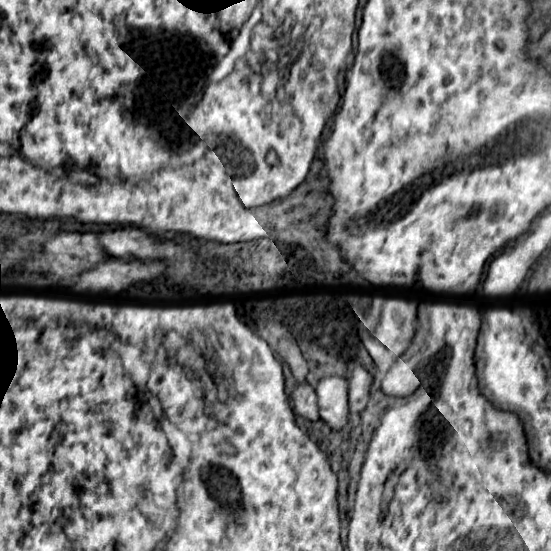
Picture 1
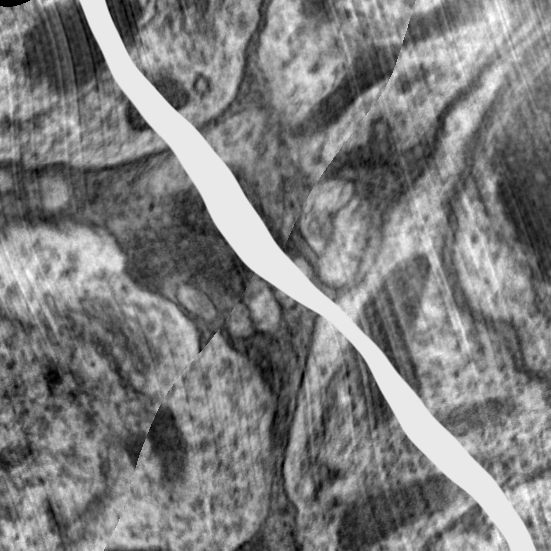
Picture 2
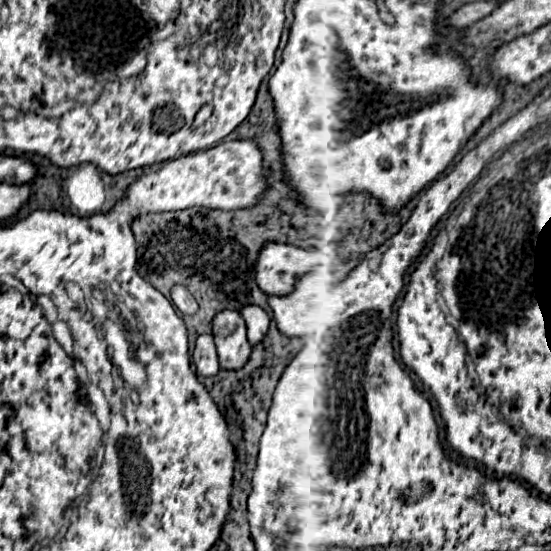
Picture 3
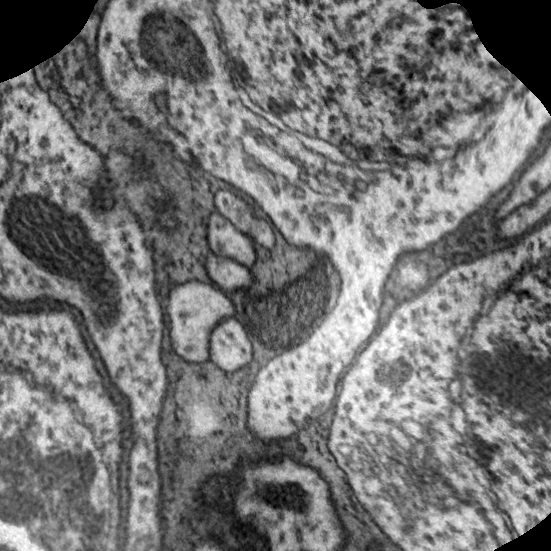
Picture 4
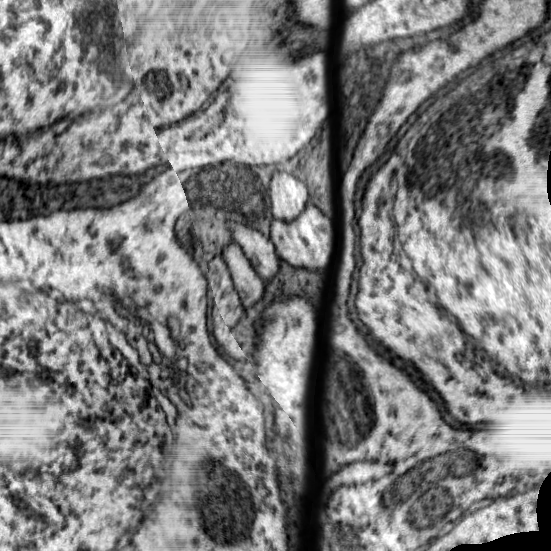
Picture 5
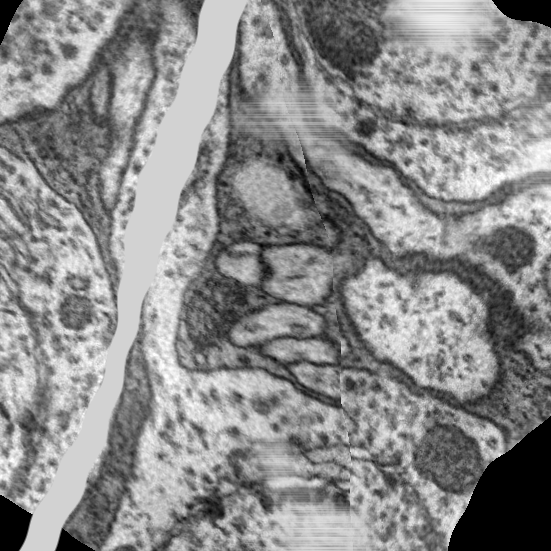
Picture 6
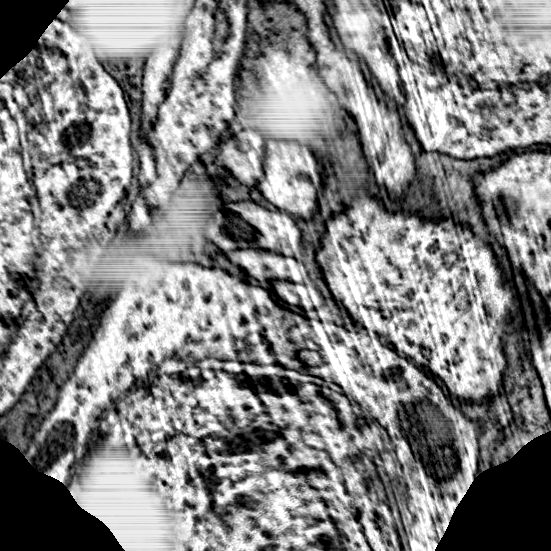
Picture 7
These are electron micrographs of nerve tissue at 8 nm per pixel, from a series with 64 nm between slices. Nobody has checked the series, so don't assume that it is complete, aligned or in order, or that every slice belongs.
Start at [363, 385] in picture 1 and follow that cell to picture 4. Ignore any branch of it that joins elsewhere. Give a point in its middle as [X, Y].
[226, 274]

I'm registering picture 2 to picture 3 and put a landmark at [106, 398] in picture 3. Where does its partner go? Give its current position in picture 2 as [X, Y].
[120, 409]

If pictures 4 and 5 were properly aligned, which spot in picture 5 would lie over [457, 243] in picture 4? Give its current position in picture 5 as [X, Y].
[46, 203]

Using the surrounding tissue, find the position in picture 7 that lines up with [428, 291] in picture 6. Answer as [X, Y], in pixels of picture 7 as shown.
[420, 254]

